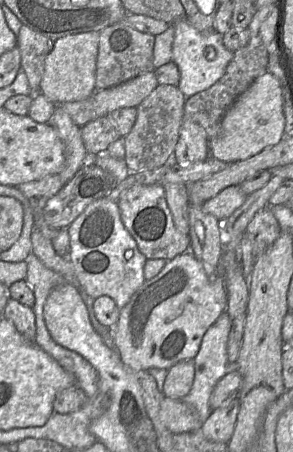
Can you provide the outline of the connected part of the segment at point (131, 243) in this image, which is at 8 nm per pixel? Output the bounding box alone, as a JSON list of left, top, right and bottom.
[67,197,147,310]

